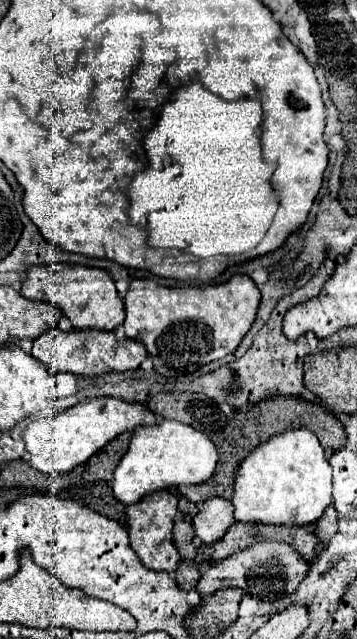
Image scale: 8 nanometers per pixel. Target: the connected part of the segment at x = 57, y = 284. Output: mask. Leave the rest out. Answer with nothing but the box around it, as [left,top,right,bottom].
[20,264,124,332]

